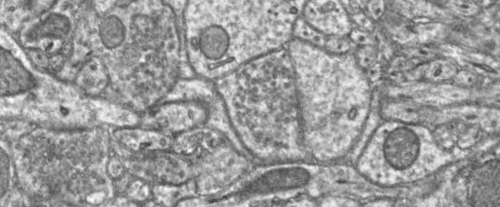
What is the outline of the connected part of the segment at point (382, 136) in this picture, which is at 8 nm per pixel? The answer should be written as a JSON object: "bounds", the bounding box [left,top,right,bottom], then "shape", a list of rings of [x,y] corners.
{"bounds":[355,121,471,187],"shape":[[[383,121],[374,131],[355,168],[364,177],[380,186],[393,187],[420,181],[435,174],[443,167],[471,156],[470,149],[454,146],[445,150],[437,145],[432,128],[422,124],[407,124],[400,121]]]}

